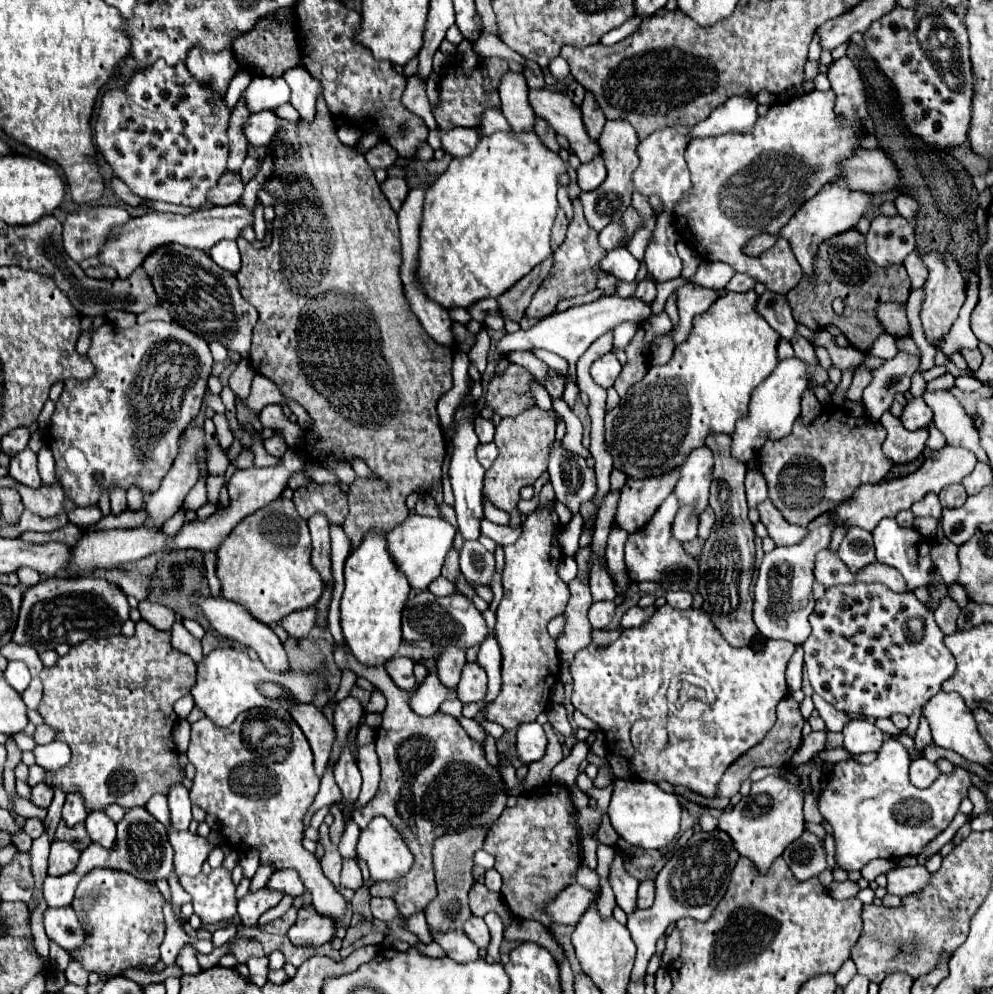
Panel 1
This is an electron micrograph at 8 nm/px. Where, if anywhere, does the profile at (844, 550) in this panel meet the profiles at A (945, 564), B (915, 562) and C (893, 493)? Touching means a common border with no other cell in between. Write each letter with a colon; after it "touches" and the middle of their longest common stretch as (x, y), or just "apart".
A: apart
B: touches (873, 546)
C: touches (860, 527)

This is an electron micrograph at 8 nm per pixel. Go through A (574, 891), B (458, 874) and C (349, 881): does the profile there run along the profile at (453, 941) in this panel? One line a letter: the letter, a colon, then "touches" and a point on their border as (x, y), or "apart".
A: apart
B: touches (444, 931)
C: apart

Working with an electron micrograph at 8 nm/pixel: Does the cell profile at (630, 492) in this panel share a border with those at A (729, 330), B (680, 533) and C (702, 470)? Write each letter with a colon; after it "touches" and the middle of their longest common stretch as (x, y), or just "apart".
A: touches (652, 476)
B: apart
C: touches (676, 481)

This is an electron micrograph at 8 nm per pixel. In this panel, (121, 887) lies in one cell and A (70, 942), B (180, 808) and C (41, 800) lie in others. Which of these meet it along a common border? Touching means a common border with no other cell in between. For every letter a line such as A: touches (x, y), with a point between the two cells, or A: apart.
A: touches (82, 927)
B: apart
C: apart

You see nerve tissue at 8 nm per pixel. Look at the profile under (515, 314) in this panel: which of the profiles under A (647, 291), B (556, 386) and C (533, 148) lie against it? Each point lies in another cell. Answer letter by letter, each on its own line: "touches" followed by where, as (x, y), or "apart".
A: apart
B: apart
C: touches (524, 275)

